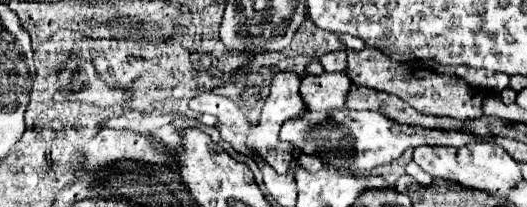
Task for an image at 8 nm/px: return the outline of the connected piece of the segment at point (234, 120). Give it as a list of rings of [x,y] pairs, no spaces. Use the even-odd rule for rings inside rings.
[[[280,71],[274,75],[272,83],[270,83],[270,95],[266,97],[264,101],[264,107],[262,107],[262,115],[260,115],[260,121],[258,125],[250,125],[244,117],[244,112],[239,105],[232,103],[228,97],[222,97],[222,95],[216,95],[212,91],[206,91],[206,93],[200,93],[196,95],[194,99],[190,99],[190,109],[192,111],[198,111],[198,113],[212,113],[216,117],[216,127],[220,131],[220,137],[232,145],[234,151],[246,155],[248,159],[254,159],[254,157],[260,157],[262,161],[266,161],[278,175],[284,175],[288,173],[290,169],[290,161],[292,161],[292,153],[294,153],[294,147],[290,143],[284,143],[278,139],[278,133],[280,133],[280,127],[284,125],[284,121],[288,119],[296,119],[300,117],[304,111],[306,111],[306,105],[300,97],[300,81],[302,77],[298,73],[292,73],[292,71]]]

